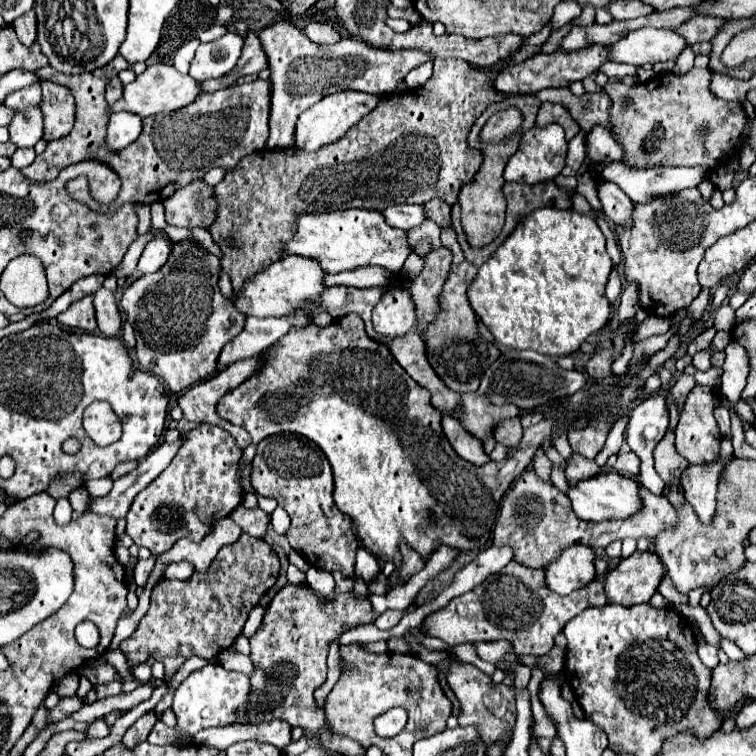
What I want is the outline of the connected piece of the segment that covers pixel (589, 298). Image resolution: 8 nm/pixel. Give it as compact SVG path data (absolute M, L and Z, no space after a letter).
M543 207L531 215L503 241L503 245L485 261L469 285L469 303L487 325L495 341L509 349L533 349L549 357L575 353L585 339L603 329L611 315L611 305L605 297L605 285L613 261L605 251L605 237L599 225L577 211L557 211Z

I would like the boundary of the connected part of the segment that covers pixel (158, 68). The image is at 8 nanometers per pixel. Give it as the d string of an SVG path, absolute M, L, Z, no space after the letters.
M155 63L155 65L149 65L145 69L145 73L137 75L135 81L125 85L123 97L111 105L111 111L131 111L131 113L137 113L141 117L151 117L151 115L161 113L161 111L167 111L167 113L177 111L177 109L189 105L191 101L195 101L199 93L203 93L201 83L195 81L191 75L179 73L173 65Z

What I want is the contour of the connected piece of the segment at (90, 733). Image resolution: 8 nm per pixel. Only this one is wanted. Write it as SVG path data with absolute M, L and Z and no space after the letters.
M95 719L93 723L89 723L89 727L85 731L85 741L93 741L99 737L107 737L107 735L109 735L109 727L101 719Z

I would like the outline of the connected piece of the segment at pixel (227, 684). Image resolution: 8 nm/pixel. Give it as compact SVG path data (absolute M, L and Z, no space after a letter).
M205 665L203 669L193 671L173 695L173 711L177 715L177 727L189 735L195 735L207 727L225 727L233 725L239 719L241 709L249 707L251 683L249 677L237 671L227 671L221 665Z

